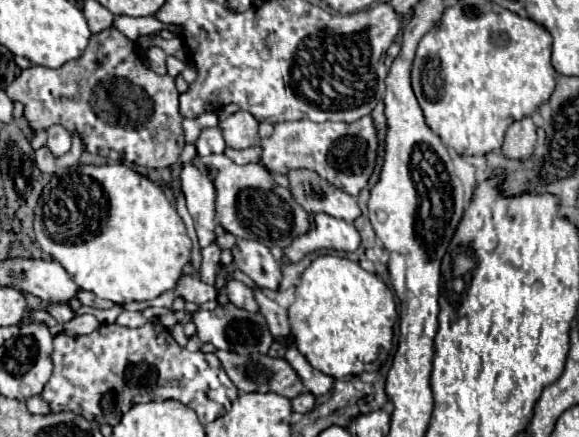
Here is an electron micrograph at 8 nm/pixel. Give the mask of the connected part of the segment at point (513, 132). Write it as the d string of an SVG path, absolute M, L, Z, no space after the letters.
M529 117L515 121L505 133L505 143L503 143L501 153L507 159L529 159L533 155L533 147L537 141L535 129L537 127L533 125Z

